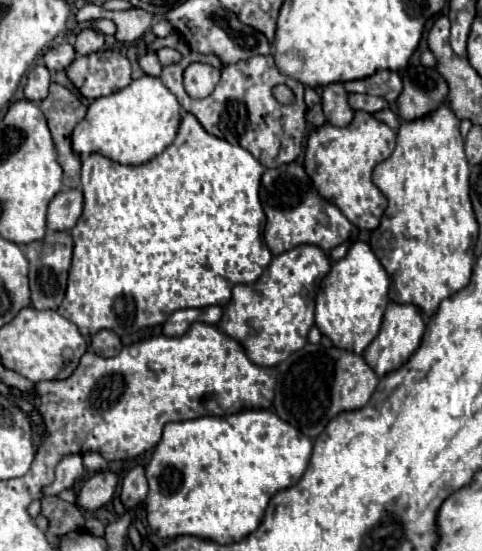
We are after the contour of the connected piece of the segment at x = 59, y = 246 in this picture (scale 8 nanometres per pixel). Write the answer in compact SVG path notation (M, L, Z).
M48 232L42 240L26 244L26 258L30 262L30 300L36 310L58 310L64 300L68 268L72 260L72 238L68 232Z

